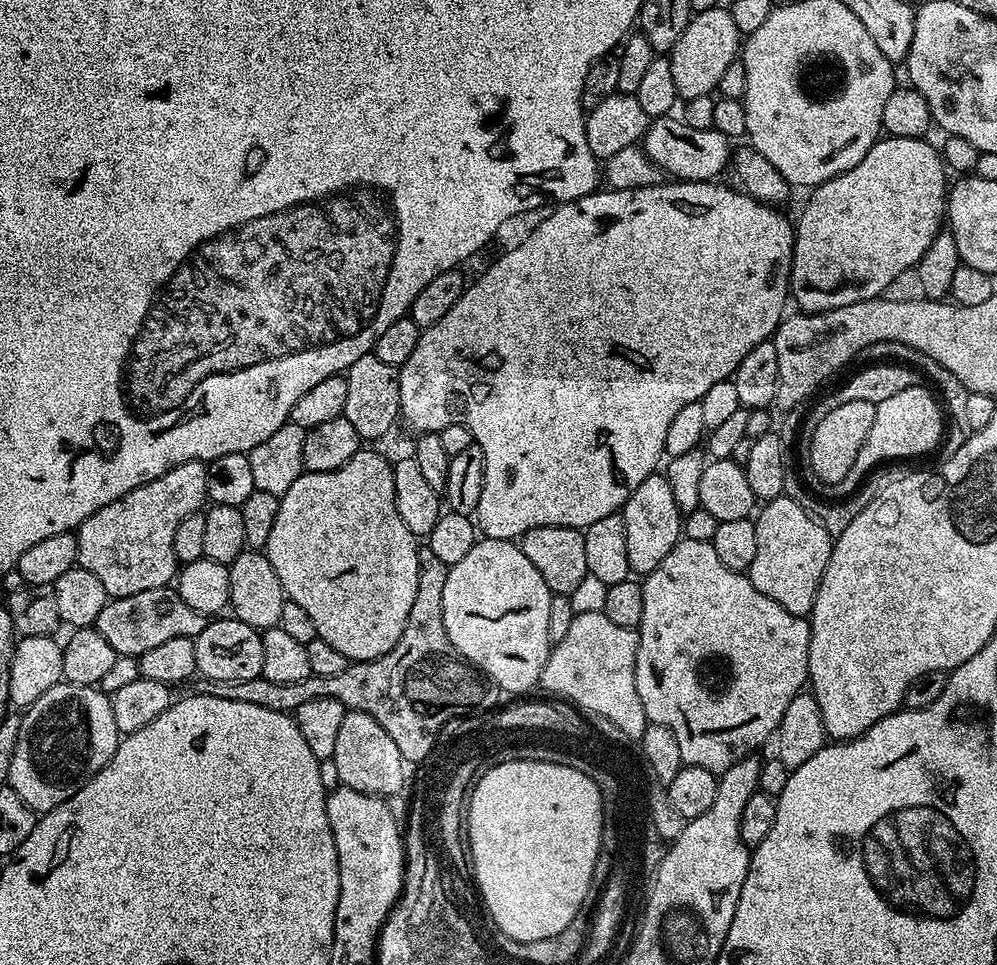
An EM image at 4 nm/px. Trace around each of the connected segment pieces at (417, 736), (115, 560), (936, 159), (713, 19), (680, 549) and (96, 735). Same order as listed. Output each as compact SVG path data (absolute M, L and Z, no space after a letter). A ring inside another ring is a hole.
M427 546L420 548L418 562L418 594L414 594L414 606L410 606L402 638L377 660L350 662L342 674L327 678L310 675L298 682L281 684L270 682L265 676L238 682L200 678L195 681L195 691L201 696L250 702L250 706L285 714L294 714L298 706L314 698L334 698L342 702L345 710L370 714L378 726L388 728L392 732L390 738L400 745L404 760L422 756L441 720L491 713L497 707L498 689L479 668L461 658L444 635L442 586L446 586L450 565L440 561Z
M191 460L182 462L162 478L154 478L154 482L146 482L146 486L138 486L138 490L130 490L122 498L110 502L110 506L102 506L90 518L86 518L80 524L75 533L78 542L77 565L90 574L95 574L98 582L106 589L109 598L125 596L126 594L139 594L142 590L154 590L155 588L166 588L173 583L178 572L178 561L174 554L174 530L190 514L201 511L208 500L206 490L206 474L208 465L203 460Z
M885 135L876 141L874 146L858 162L858 166L850 166L842 174L830 178L826 182L817 184L811 189L808 201L804 204L804 209L800 212L800 221L797 219L794 224L794 235L792 237L792 275L790 277L790 296L801 313L825 312L826 310L838 310L838 306L850 306L854 302L863 300L874 300L885 295L884 292L903 272L911 273L916 265L920 263L922 254L930 250L934 238L942 231L942 221L946 216L946 201L948 199L948 189L950 187L949 173L946 171L946 165L941 149L931 144L928 138L898 138L897 136Z
M721 6L695 13L686 30L682 30L682 38L678 38L668 56L677 97L686 101L690 98L712 96L719 89L726 66L738 59L741 48L740 31L738 26L734 26L734 18L727 7Z
M680 539L658 562L653 572L647 573L642 580L642 622L638 629L640 641L638 642L638 654L636 655L636 681L638 682L638 698L642 698L642 710L646 710L649 721L666 726L674 732L681 751L684 764L702 766L702 770L710 770L717 774L730 770L739 760L745 756L751 756L768 739L770 741L777 735L777 728L782 722L782 716L790 702L796 695L805 691L808 684L808 651L810 650L811 623L803 616L790 614L790 610L782 610L774 598L766 598L762 590L754 586L754 582L743 572L730 570L718 558L712 542L694 542L693 540Z
M61 682L50 686L20 716L7 787L13 788L18 798L37 814L54 810L112 760L121 739L109 693L91 684Z

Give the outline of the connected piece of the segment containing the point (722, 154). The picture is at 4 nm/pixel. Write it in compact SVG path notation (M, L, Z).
M675 115L657 116L651 121L644 135L642 147L644 155L654 161L661 170L668 172L669 177L681 180L710 180L715 181L716 176L723 168L730 164L730 141L728 137L715 128L694 130L694 126L686 126L682 118L675 120Z

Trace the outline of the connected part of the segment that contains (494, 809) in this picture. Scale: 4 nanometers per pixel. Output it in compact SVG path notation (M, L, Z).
M527 760L525 764L504 764L504 768L498 766L494 769L488 769L475 781L474 787L471 789L470 795L466 800L466 844L470 849L470 856L472 852L472 868L476 871L474 874L474 881L482 886L482 894L488 896L488 905L490 906L490 914L493 915L493 920L498 924L502 931L505 932L511 939L521 940L522 942L534 942L536 939L550 939L556 936L560 931L565 930L566 926L572 922L578 914L580 908L585 907L585 898L587 891L591 888L591 878L594 874L594 864L598 859L600 852L601 840L603 838L604 830L604 804L603 795L600 793L599 786L597 786L590 777L582 772L582 770L572 769L570 766L558 765L554 762Z

